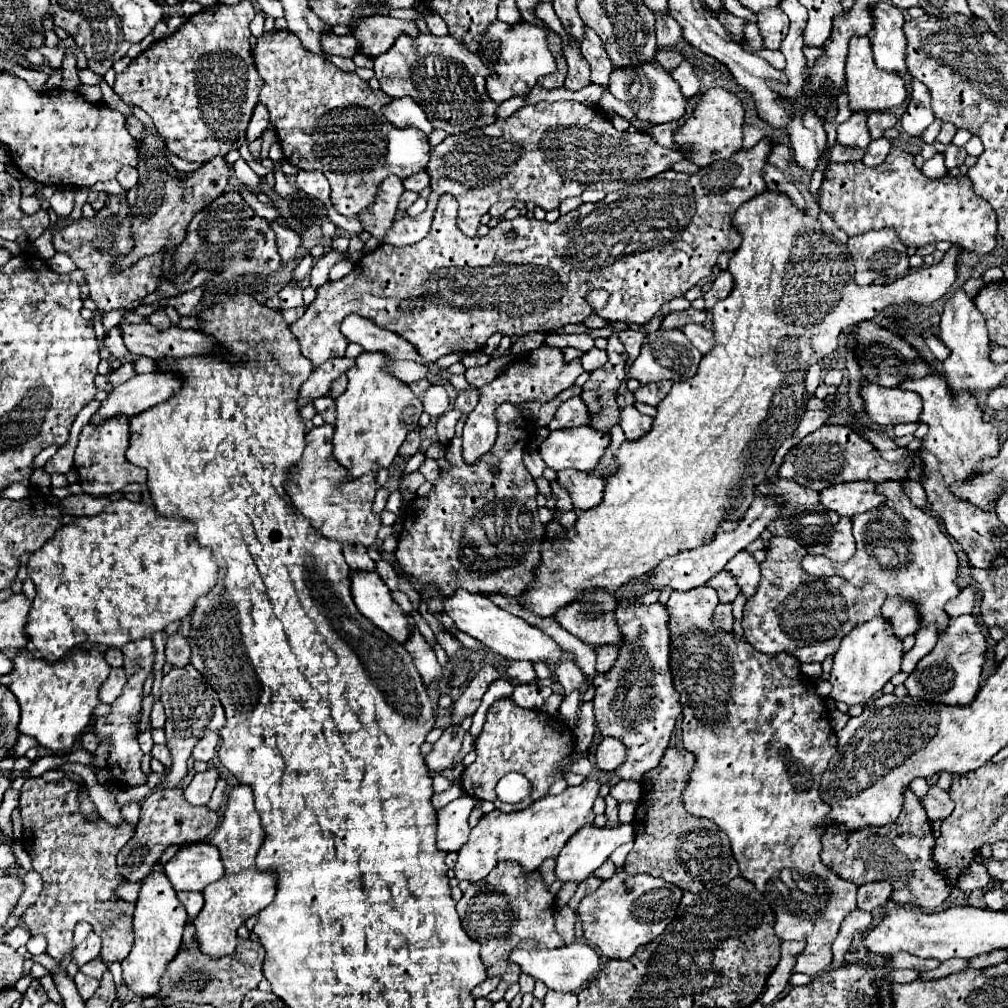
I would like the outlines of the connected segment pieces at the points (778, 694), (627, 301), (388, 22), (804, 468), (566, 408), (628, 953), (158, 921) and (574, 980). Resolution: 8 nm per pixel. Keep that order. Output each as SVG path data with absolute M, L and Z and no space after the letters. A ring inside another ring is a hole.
M704 585L702 589L692 589L690 593L672 593L668 603L666 603L668 629L670 629L670 671L672 671L674 687L680 693L680 703L684 705L684 711L682 711L682 717L684 717L682 719L682 743L684 743L684 749L690 751L696 757L694 769L690 771L688 785L682 791L682 801L684 801L684 807L686 807L688 813L716 821L716 825L730 837L732 853L734 853L734 857L740 865L740 875L746 877L748 881L752 881L756 885L756 889L764 893L766 901L770 903L770 907L776 913L776 925L774 925L776 935L782 941L784 939L806 939L804 953L798 957L798 961L794 965L794 973L804 973L804 975L814 977L820 971L828 969L828 965L832 963L832 941L836 939L840 923L844 921L844 917L850 911L856 909L856 889L858 889L854 883L838 877L832 869L828 869L820 861L822 829L818 829L818 825L822 823L822 817L826 817L826 813L830 809L828 809L828 805L822 805L822 799L820 799L820 793L818 793L818 777L820 777L822 769L826 769L830 757L836 753L836 733L834 733L834 729L828 721L824 701L814 691L816 689L814 681L800 671L800 661L796 657L792 657L790 653L778 653L778 655L758 653L744 639L736 639L734 633L716 629L712 625L712 615L714 615L714 609L716 609L718 603L720 603L718 593L708 585Z
M762 139L752 149L740 149L732 157L702 167L694 175L664 171L650 181L608 193L598 203L584 203L562 215L556 223L528 217L500 221L486 237L464 235L456 227L458 203L452 197L442 197L432 229L422 241L410 247L380 245L372 253L366 253L358 261L360 267L354 267L344 279L318 287L318 297L306 309L304 317L290 325L290 331L300 343L300 353L318 367L332 357L344 355L348 341L340 333L340 323L350 313L398 333L418 349L424 361L436 361L454 351L480 351L492 333L522 337L532 331L552 331L568 323L582 323L592 313L610 323L626 321L646 325L664 303L684 297L688 289L708 277L720 253L732 253L740 247L742 237L732 227L732 215L742 203L766 189L762 167L770 147L770 141ZM508 231L516 231L514 243L506 241ZM592 289L606 289L610 293L606 307L600 311L594 311L586 301Z
M376 15L376 17L368 17L360 21L358 29L354 31L354 35L358 35L358 41L362 45L362 53L368 57L378 57L386 53L402 33L410 37L418 37L420 29L416 27L414 21L402 21L402 19ZM358 31L364 31L364 39L360 37Z
M824 425L816 433L806 435L798 445L794 445L786 455L778 469L778 477L792 479L798 485L806 485L808 489L822 491L828 485L838 485L846 481L906 481L910 467L914 461L910 457L904 457L898 463L886 461L874 445L870 445L866 439L856 435L846 425Z
M572 397L568 401L564 401L554 419L550 421L548 429L556 431L556 429L570 429L570 427L582 427L590 423L590 413L586 409L586 403L582 401L582 397Z
M616 871L610 879L580 901L578 917L582 921L584 939L606 959L630 959L640 945L658 937L674 919L682 891L662 879L650 875L628 875Z
M158 861L152 873L142 881L140 895L134 909L134 943L128 957L122 961L124 981L132 993L140 997L152 997L158 993L160 977L166 971L168 961L174 959L174 953L178 953L182 945L182 931L186 921L188 915L184 913L184 905L178 901L176 891L172 889Z
M526 939L526 941L520 941L508 955L508 961L510 963L516 963L520 965L522 973L542 981L548 989L556 989L556 991L576 991L580 989L588 979L592 979L596 975L596 971L600 969L600 957L598 953L580 943L580 941L574 941L570 945L564 945L564 947L546 947L534 939Z

